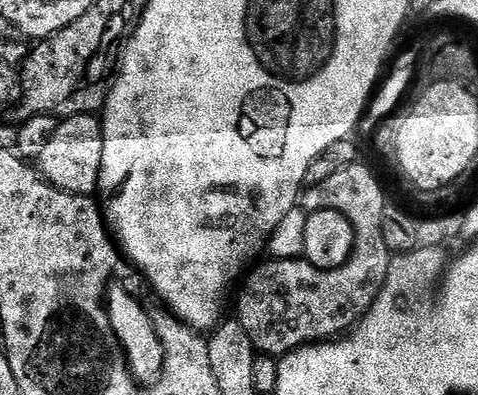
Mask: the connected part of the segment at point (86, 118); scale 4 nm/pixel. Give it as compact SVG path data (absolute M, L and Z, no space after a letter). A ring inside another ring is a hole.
M80 113L66 117L51 135L51 143L43 147L41 156L36 158L35 168L50 185L84 197L98 192L97 184L103 167L102 122L94 114Z

